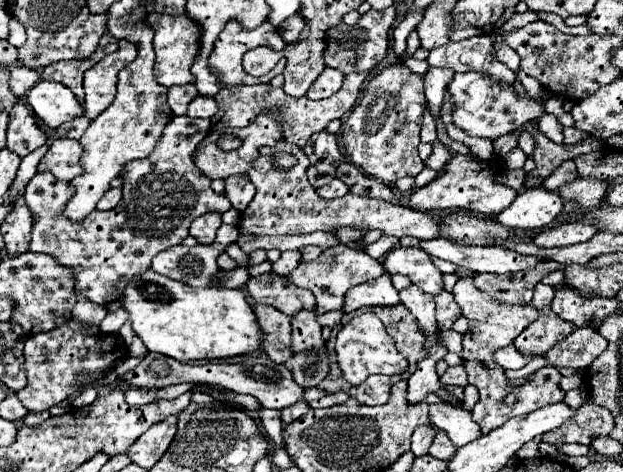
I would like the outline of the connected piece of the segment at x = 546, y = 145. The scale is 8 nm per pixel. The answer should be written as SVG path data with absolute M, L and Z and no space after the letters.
M529 121L523 125L525 131L529 131L535 139L535 153L533 153L533 159L535 159L535 169L531 171L531 175L535 177L543 177L547 179L551 175L551 171L563 161L563 159L573 159L577 155L583 155L583 153L589 153L589 151L595 151L603 145L603 141L599 139L593 139L593 137L587 137L575 145L555 145L551 139L547 139L539 127L537 127L537 121Z

